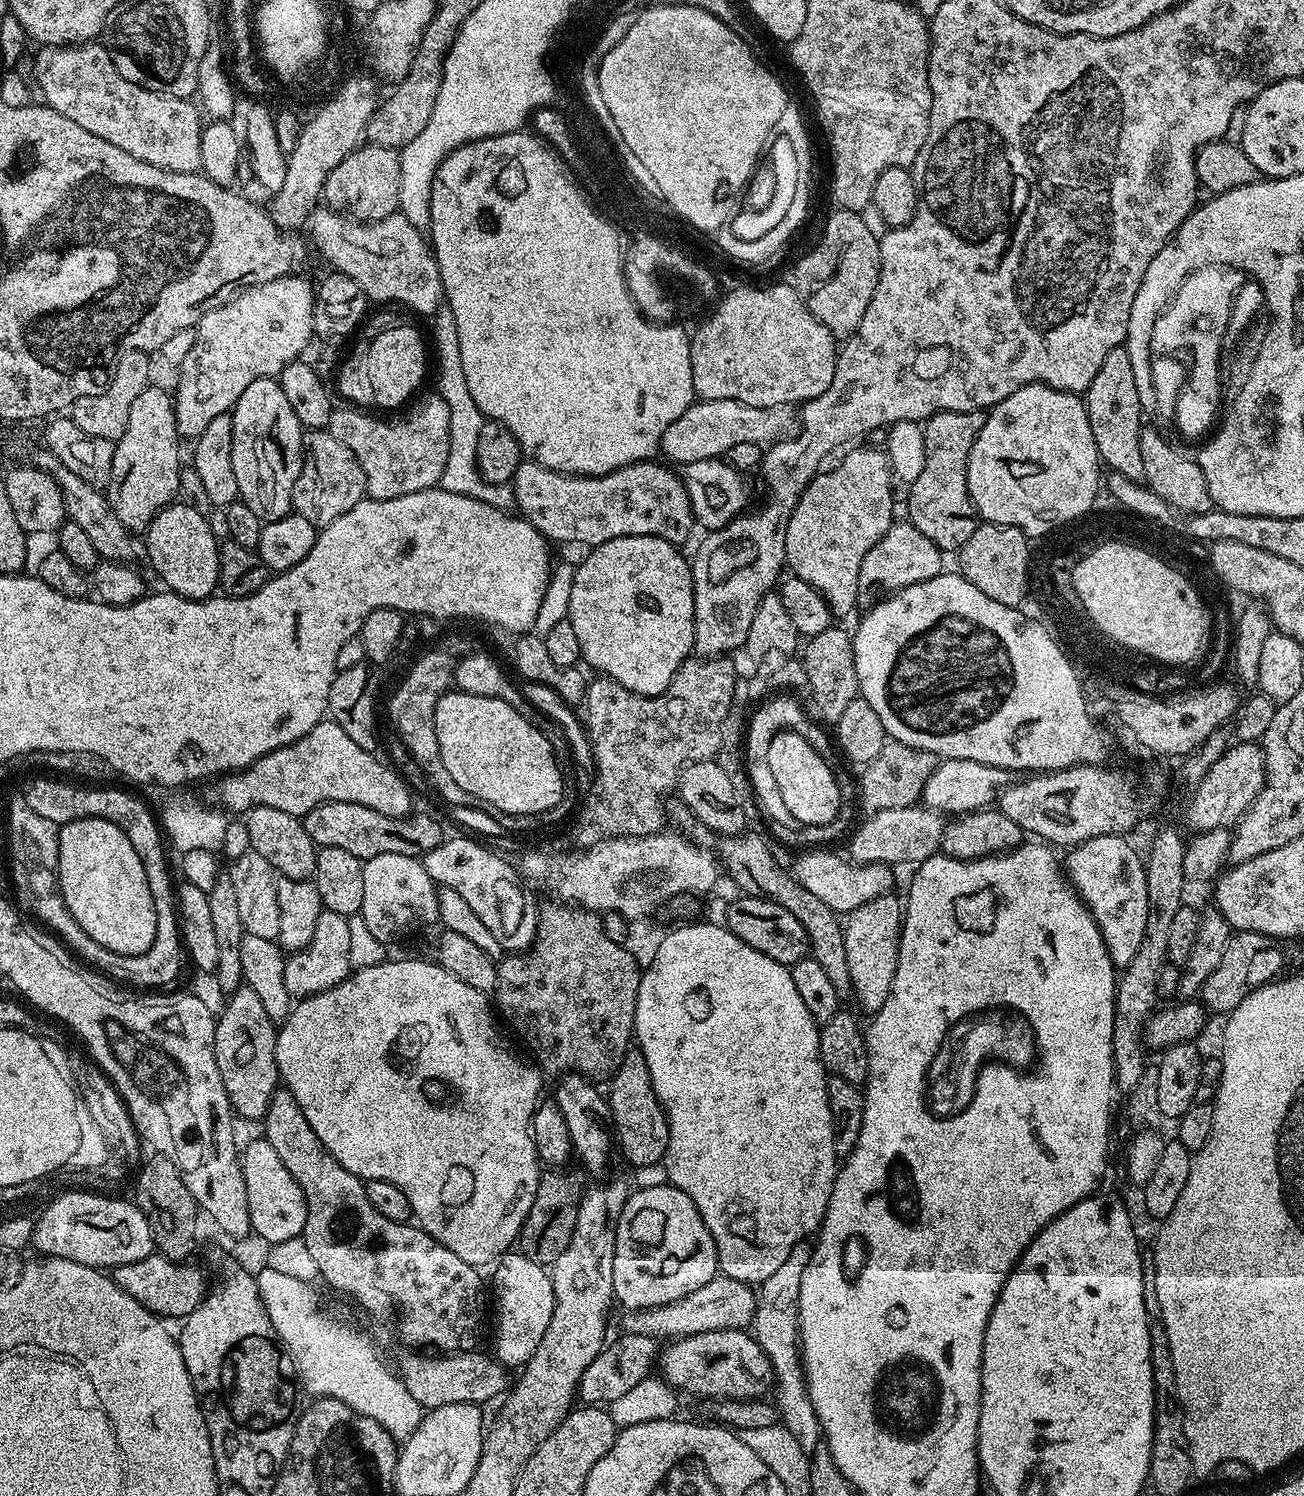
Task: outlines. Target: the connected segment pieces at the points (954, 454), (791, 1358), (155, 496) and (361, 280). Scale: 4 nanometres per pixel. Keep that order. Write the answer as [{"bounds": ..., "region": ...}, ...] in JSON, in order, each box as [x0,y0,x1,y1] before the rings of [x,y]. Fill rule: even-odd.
[{"bounds":[907,411,985,550],"region":[[[938,411],[923,421],[925,438],[925,462],[922,474],[907,489],[908,516],[917,532],[928,538],[942,550],[958,550],[974,534],[978,523],[976,505],[968,489],[968,456],[976,436],[984,425],[985,413]]]},{"bounds":[750,1268,822,1454],"region":[[[783,1268],[774,1270],[774,1274],[770,1274],[770,1278],[766,1278],[763,1284],[759,1285],[756,1316],[750,1325],[750,1332],[768,1355],[778,1388],[780,1384],[778,1408],[782,1413],[783,1425],[796,1436],[802,1450],[809,1454],[815,1452],[817,1448],[821,1447],[822,1433],[816,1411],[806,1391],[805,1373],[802,1371],[802,1356],[798,1351],[798,1345],[801,1343],[800,1302],[790,1302],[785,1305]],[[784,1311],[788,1311],[788,1313],[784,1313]]]},{"bounds":[106,386,181,534],"region":[[[149,386],[146,390],[142,390],[142,394],[138,394],[138,398],[134,402],[134,406],[130,406],[130,419],[126,422],[126,430],[122,433],[122,438],[115,441],[116,449],[114,450],[114,466],[110,470],[110,482],[106,489],[108,505],[114,510],[114,514],[118,518],[118,522],[122,522],[122,526],[126,526],[129,532],[133,534],[143,533],[150,526],[150,522],[159,514],[162,508],[167,508],[169,504],[177,499],[176,491],[180,488],[180,443],[181,437],[176,430],[176,406],[173,397],[164,388],[156,388]]]},{"bounds":[306,206,444,313],"region":[[[316,206],[308,216],[306,231],[312,235],[312,240],[318,247],[324,248],[324,256],[332,263],[335,271],[346,273],[362,286],[368,293],[369,301],[375,302],[400,302],[407,309],[414,309],[416,300],[428,300],[432,304],[430,310],[437,313],[444,300],[436,296],[432,300],[432,288],[441,282],[441,274],[436,265],[436,257],[427,239],[424,240],[419,229],[410,226],[410,222],[402,215],[387,216],[381,220],[359,221],[341,214],[327,206]]]}]

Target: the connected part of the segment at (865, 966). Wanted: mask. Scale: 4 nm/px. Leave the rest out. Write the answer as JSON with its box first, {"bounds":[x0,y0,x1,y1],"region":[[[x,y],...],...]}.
{"bounds":[843,894,902,1014],"region":[[[887,894],[874,898],[864,905],[858,906],[852,912],[847,913],[846,923],[843,925],[844,942],[846,950],[846,965],[849,967],[849,982],[851,995],[856,995],[856,1000],[868,1011],[874,1014],[886,1002],[890,994],[890,986],[894,982],[894,974],[898,970],[898,954],[900,953],[900,930],[902,927],[902,900]]]}

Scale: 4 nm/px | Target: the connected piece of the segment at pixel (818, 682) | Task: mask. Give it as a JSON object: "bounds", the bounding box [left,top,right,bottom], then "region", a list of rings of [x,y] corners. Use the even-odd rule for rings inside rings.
{"bounds":[802,626,858,726],"region":[[[833,626],[814,634],[802,648],[802,663],[808,684],[806,694],[812,699],[811,711],[816,711],[815,719],[825,725],[834,726],[846,711],[846,706],[858,698],[858,674],[854,670],[854,654],[849,629]],[[804,652],[804,656],[803,656]],[[828,723],[828,724],[827,724]]]}

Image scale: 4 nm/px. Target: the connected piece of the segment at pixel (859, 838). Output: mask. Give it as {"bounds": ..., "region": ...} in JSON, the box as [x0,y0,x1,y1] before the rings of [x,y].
{"bounds":[849,804,946,866],"region":[[[922,804],[874,812],[864,819],[850,842],[849,857],[859,864],[886,863],[891,866],[899,866],[902,862],[919,864],[935,855],[946,823],[940,812]]]}

